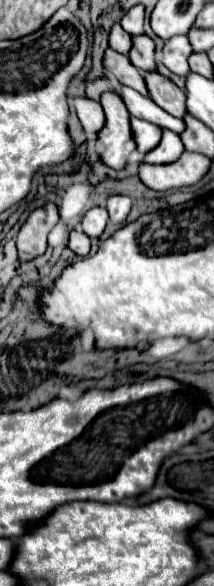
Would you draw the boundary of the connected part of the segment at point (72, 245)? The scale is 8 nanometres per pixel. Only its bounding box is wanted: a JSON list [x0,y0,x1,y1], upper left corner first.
[69,227,91,257]

